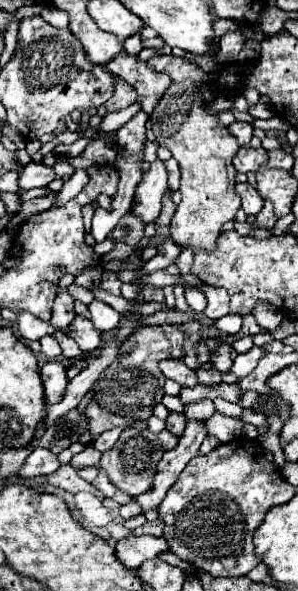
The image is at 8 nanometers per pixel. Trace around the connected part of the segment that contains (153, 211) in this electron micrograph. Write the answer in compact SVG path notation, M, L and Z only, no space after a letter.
M158 159L152 163L150 171L144 173L142 181L138 183L130 213L134 213L146 225L156 221L160 215L160 209L162 209L162 197L164 197L166 189L168 189L166 169L164 169L164 163Z

